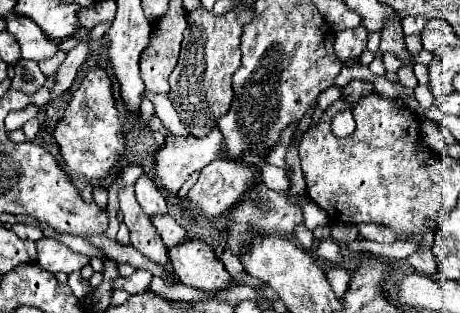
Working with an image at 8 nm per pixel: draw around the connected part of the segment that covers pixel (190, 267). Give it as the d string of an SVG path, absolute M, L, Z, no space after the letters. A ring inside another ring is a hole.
M185 240L169 248L171 268L179 282L199 290L219 290L231 280L225 266L213 254L213 248L203 240Z

